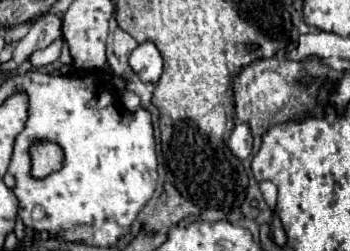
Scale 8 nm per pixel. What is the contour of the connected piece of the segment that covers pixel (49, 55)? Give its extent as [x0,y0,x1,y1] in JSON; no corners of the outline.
[29,40,63,68]

